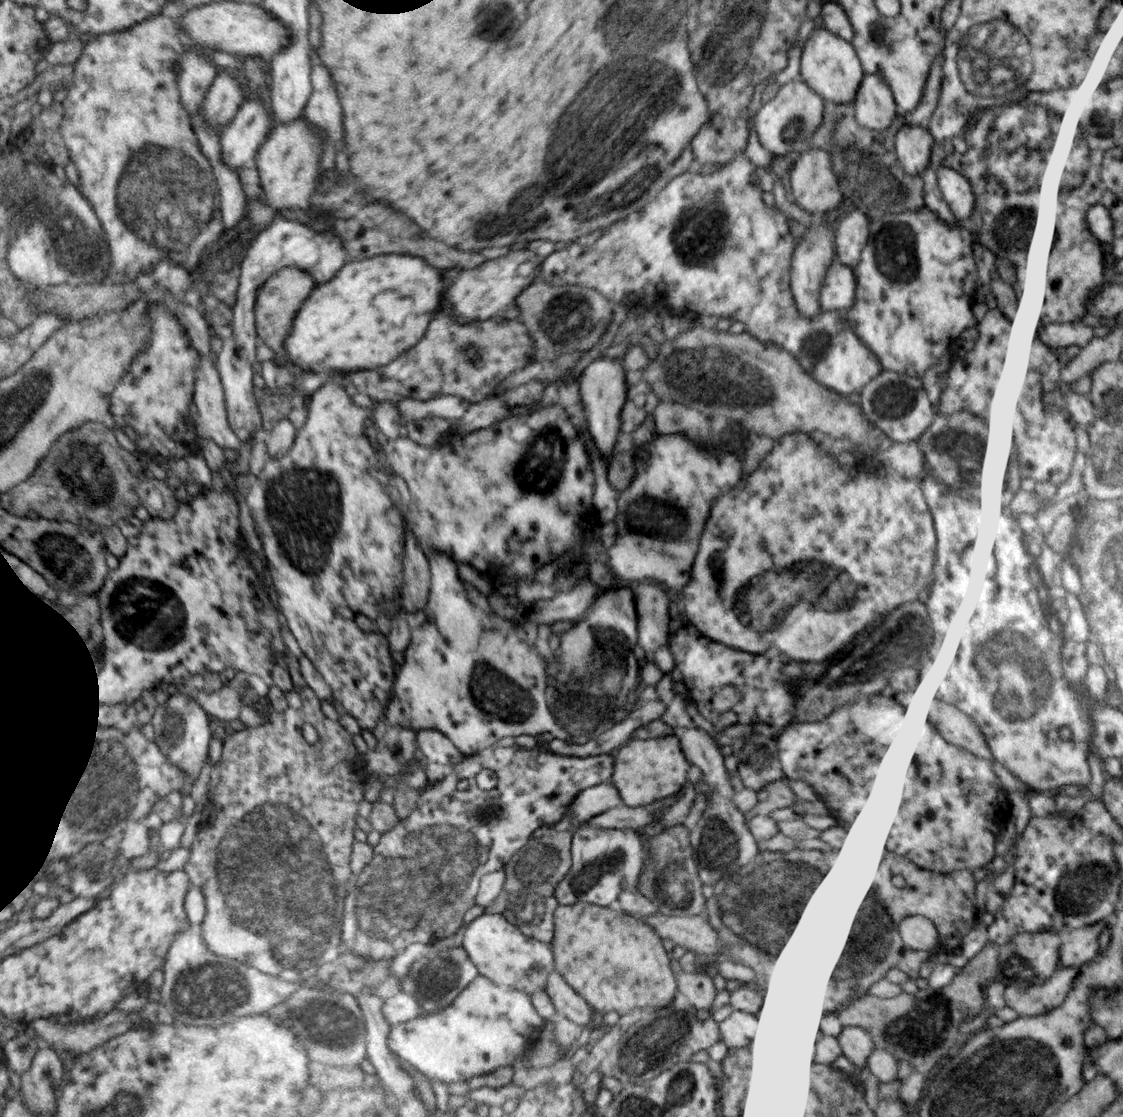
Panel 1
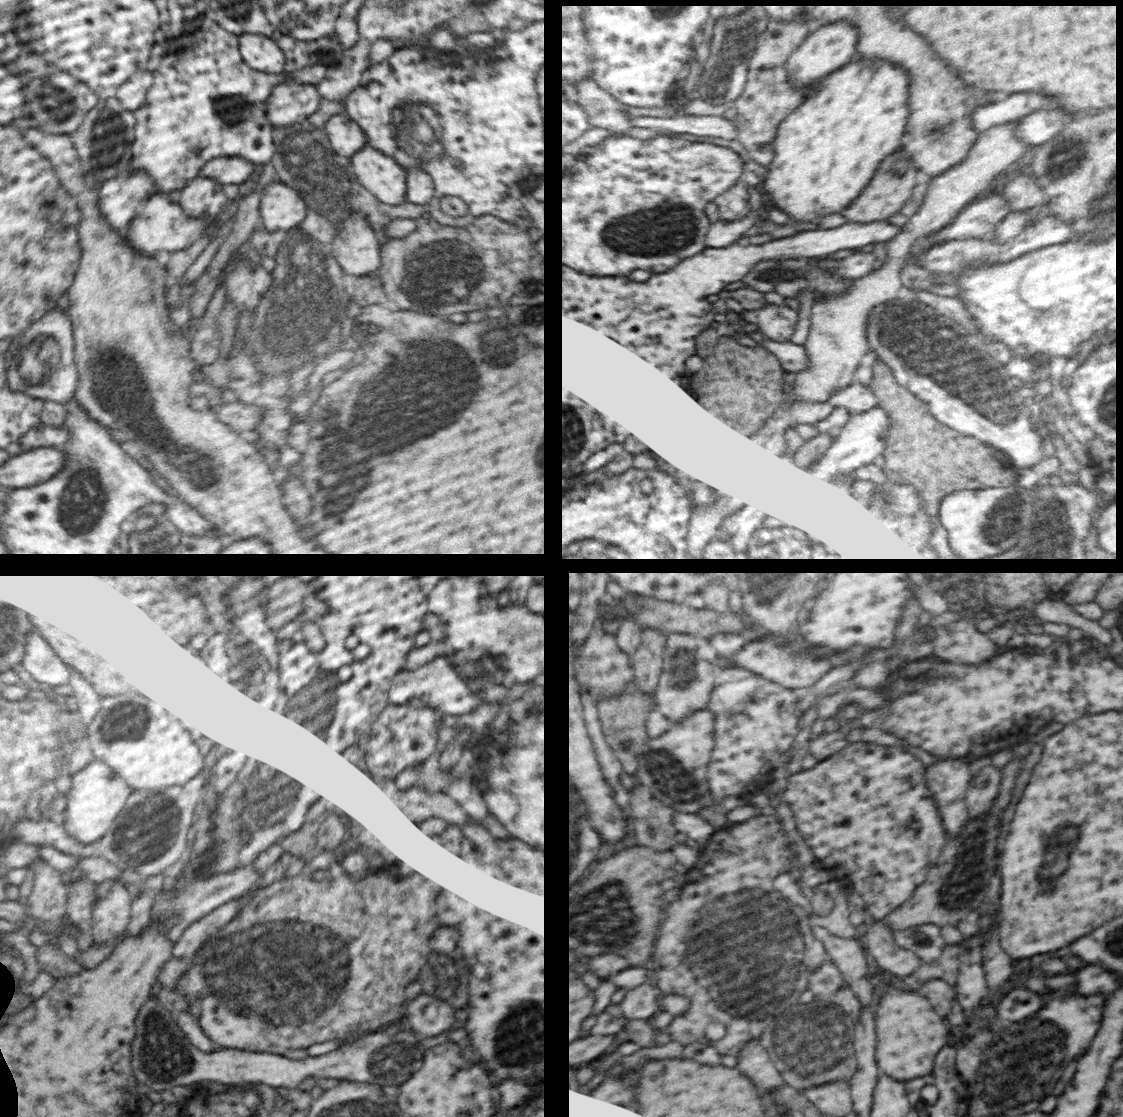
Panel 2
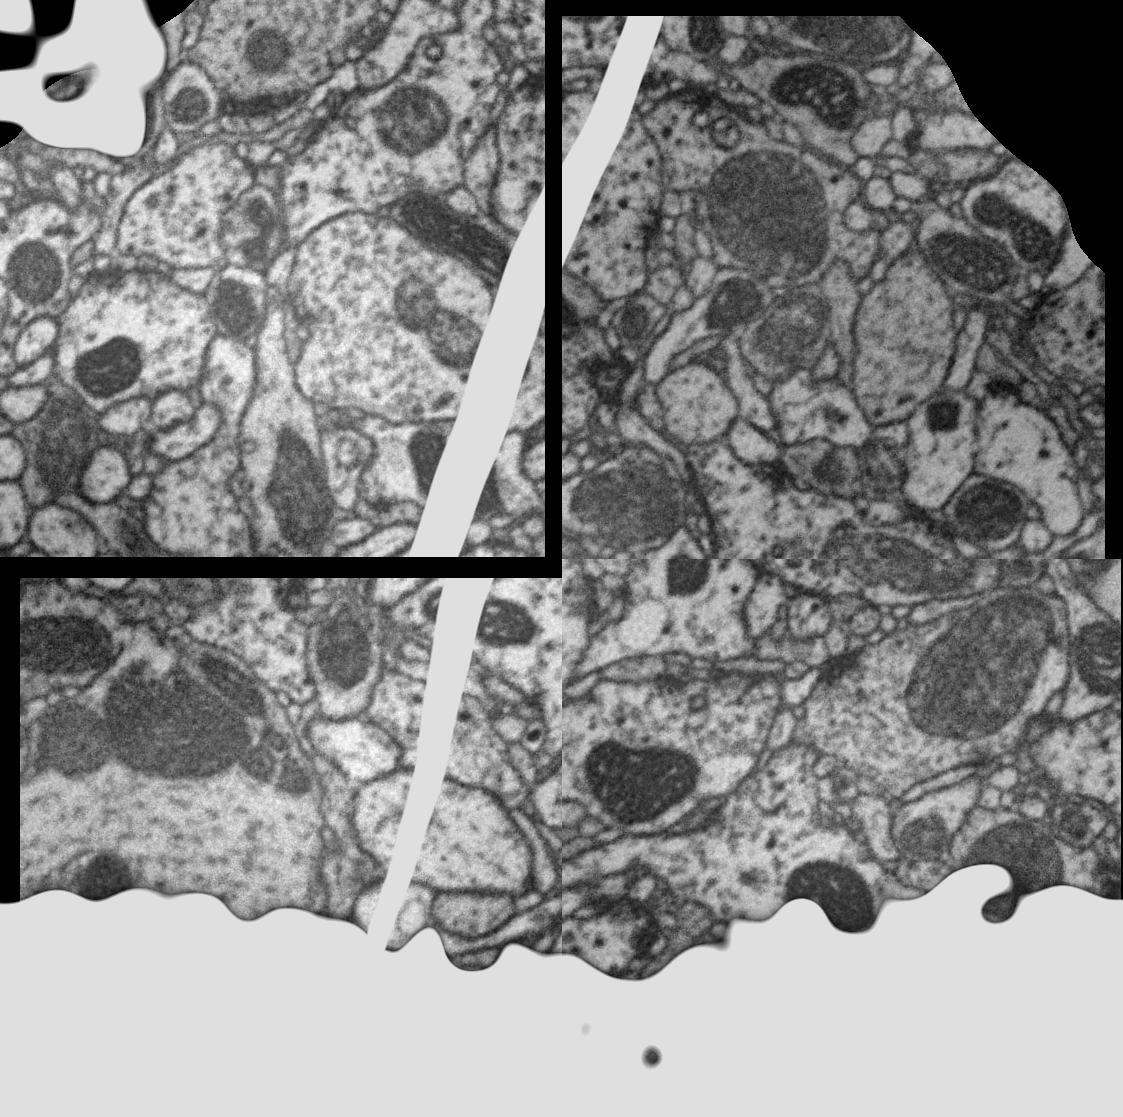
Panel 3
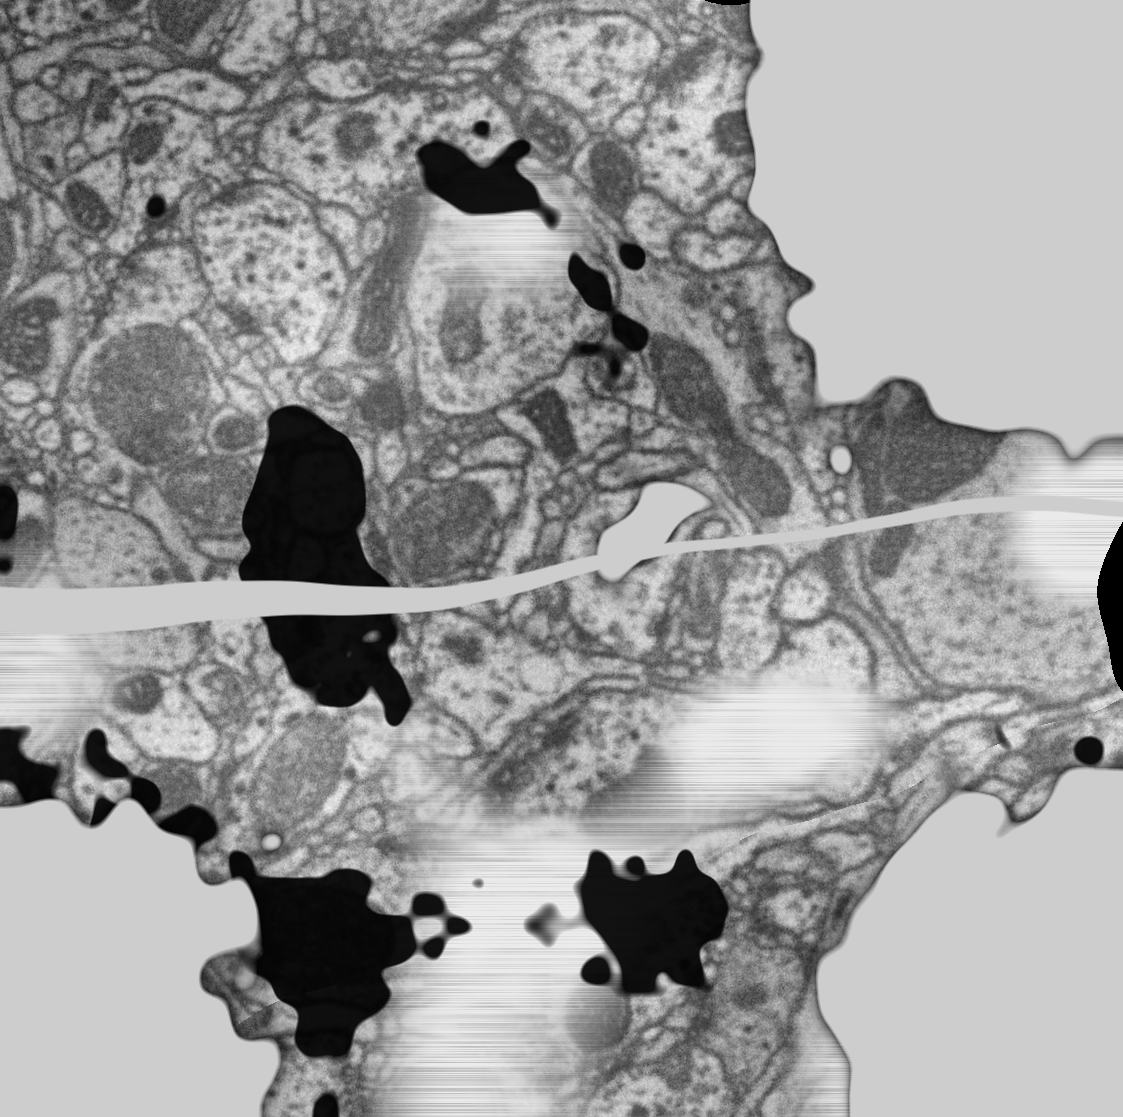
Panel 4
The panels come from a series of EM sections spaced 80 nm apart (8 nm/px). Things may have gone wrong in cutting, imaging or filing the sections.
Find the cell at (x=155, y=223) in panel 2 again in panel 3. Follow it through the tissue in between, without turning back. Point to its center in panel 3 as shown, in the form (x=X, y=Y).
(x=189, y=437)

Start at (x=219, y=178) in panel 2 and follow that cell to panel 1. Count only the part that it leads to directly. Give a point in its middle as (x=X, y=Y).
(x=851, y=236)

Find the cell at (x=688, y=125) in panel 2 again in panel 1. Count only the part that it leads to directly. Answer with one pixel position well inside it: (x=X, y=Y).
(x=474, y=682)

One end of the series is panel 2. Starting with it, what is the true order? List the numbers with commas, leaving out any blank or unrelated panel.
2, 4, 3, 1

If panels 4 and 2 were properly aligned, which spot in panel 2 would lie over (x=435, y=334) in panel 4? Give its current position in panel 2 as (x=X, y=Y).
(x=1029, y=878)

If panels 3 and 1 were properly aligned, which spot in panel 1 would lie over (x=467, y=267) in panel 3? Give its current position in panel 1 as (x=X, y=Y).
(x=837, y=650)

